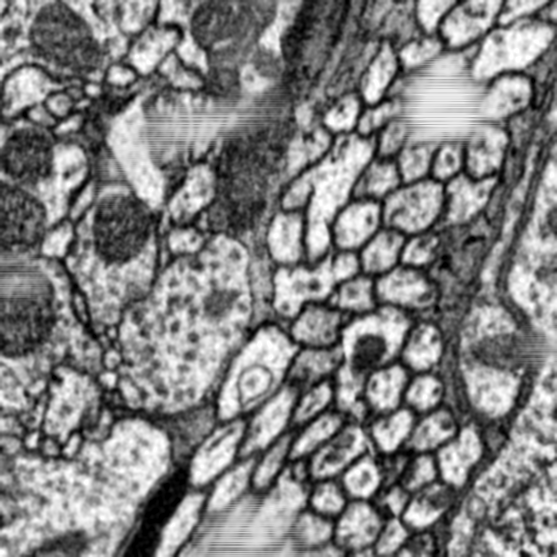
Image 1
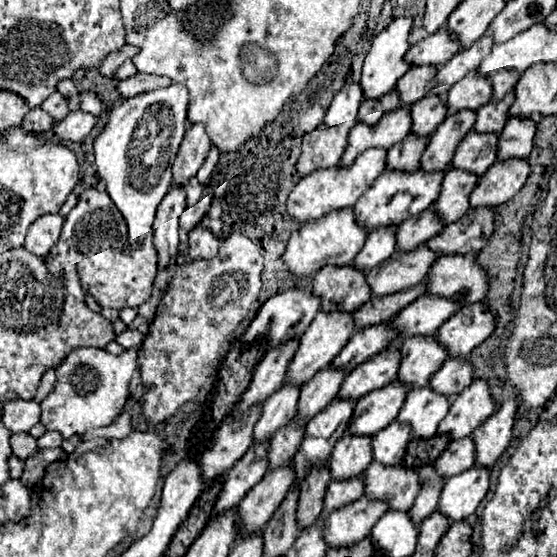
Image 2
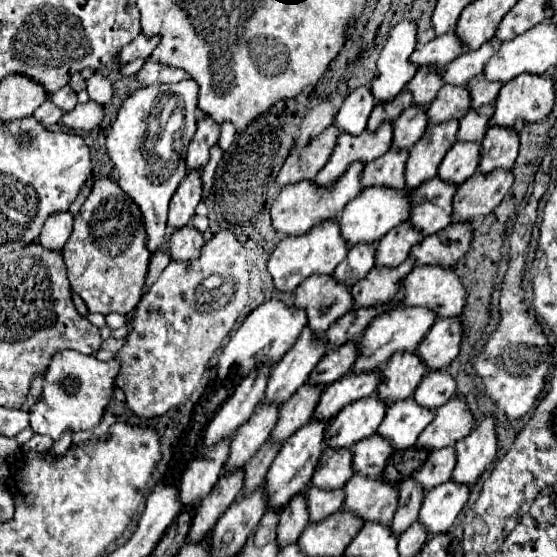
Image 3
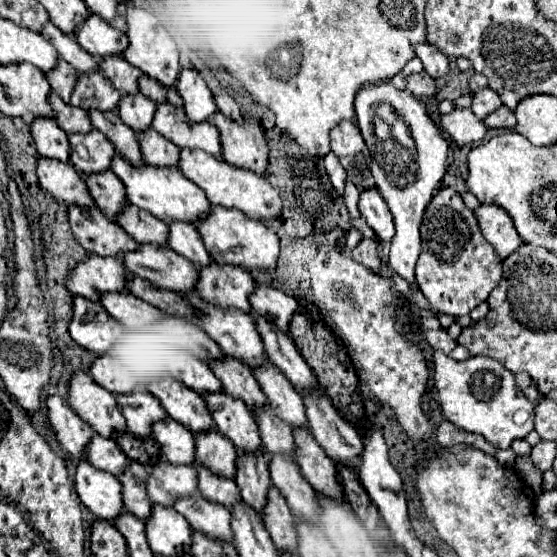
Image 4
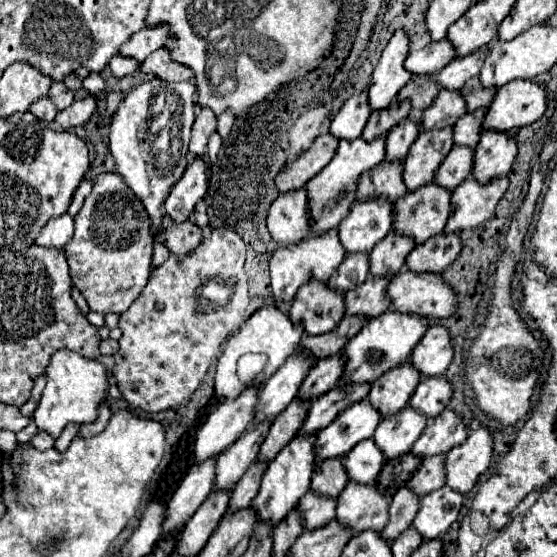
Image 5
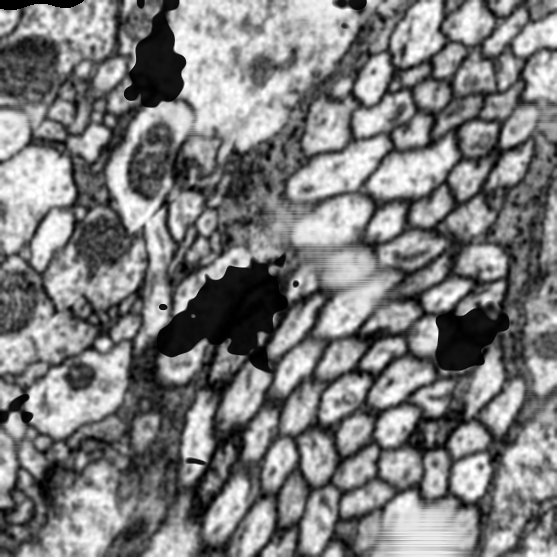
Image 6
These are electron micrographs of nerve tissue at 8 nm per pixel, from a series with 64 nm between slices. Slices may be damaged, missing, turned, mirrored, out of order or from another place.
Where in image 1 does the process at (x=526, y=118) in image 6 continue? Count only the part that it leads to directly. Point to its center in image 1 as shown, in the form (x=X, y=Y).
(x=488, y=144)

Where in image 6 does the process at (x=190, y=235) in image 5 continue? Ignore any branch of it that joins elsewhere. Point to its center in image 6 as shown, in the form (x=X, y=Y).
(x=202, y=247)

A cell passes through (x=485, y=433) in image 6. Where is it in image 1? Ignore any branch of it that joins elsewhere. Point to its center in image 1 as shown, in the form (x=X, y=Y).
(x=423, y=470)

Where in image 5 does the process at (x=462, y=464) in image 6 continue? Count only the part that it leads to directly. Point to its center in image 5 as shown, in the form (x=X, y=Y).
(x=438, y=511)

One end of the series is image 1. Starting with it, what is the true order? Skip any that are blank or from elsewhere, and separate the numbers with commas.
1, 5, 3, 2, 4, 6

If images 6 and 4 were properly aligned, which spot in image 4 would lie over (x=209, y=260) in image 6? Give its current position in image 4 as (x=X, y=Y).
(x=356, y=269)

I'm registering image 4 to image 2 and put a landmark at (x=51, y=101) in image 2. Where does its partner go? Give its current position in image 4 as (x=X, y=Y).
(x=491, y=96)

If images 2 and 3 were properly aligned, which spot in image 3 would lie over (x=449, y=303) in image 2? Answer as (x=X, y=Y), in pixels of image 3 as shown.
(x=435, y=308)

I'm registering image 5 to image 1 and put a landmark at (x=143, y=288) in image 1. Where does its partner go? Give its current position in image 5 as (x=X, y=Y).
(x=140, y=276)

